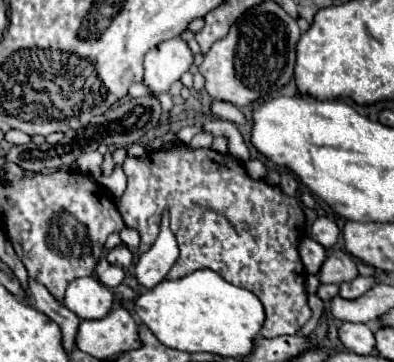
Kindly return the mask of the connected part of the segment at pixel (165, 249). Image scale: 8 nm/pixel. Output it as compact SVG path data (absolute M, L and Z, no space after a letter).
M163 216L159 238L151 246L151 250L147 250L145 254L139 256L139 260L135 264L135 278L145 288L153 288L165 278L165 274L171 270L171 266L175 264L177 258L179 258L177 240L175 240L173 232L169 230L167 216Z

